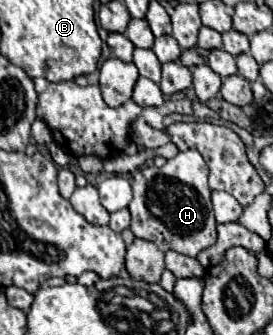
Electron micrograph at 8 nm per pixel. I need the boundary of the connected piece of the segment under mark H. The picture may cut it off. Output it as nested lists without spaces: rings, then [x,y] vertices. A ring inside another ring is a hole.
[[[197,150],[179,152],[167,160],[163,168],[145,166],[133,174],[131,232],[135,238],[153,242],[161,252],[175,250],[185,256],[197,256],[201,250],[217,242],[217,222],[211,206],[211,190],[207,184],[209,166]]]

